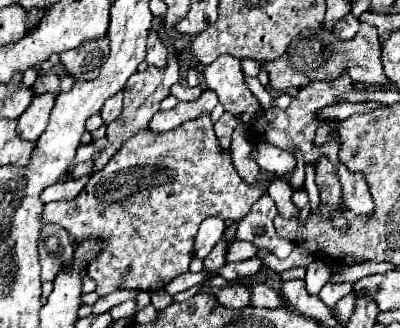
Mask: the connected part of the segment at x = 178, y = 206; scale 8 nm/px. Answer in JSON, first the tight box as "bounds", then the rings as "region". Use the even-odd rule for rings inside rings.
{"bounds":[43,114,273,296],"region":[[[203,114],[171,132],[159,134],[143,130],[135,134],[135,138],[129,138],[129,142],[121,146],[121,150],[107,162],[103,170],[91,174],[87,188],[75,200],[45,204],[43,224],[55,222],[63,226],[73,242],[81,242],[91,236],[105,240],[103,252],[87,266],[87,274],[97,282],[99,296],[109,294],[115,288],[155,292],[189,270],[189,262],[193,258],[193,240],[199,224],[205,218],[219,216],[237,222],[249,214],[255,198],[261,198],[273,180],[273,176],[261,172],[255,184],[245,184],[231,162],[231,154],[219,148],[209,114]]]}

